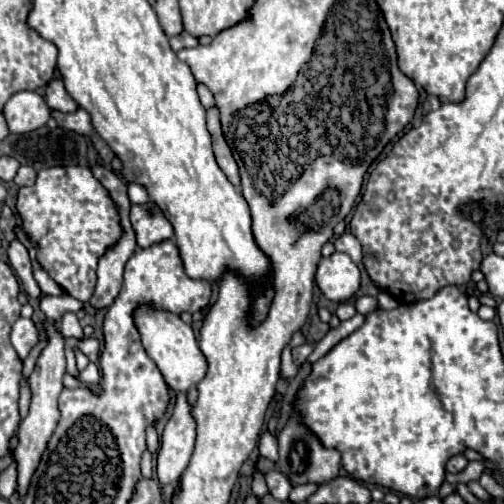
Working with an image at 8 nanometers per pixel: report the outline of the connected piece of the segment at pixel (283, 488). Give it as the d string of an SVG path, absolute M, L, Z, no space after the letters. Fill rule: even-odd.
M275 469L267 473L267 487L269 487L271 495L279 501L285 501L289 497L289 491L291 491L289 479L281 471L275 471Z

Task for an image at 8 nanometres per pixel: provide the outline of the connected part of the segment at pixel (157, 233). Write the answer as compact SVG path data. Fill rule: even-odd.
M153 201L131 205L131 225L135 229L139 247L151 247L155 243L173 239L171 223L163 217L161 209Z

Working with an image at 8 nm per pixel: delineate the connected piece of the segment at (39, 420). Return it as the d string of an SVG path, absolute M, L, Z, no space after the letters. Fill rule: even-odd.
M47 319L47 321L43 321L41 323L41 327L45 329L45 335L47 335L47 345L45 345L45 349L41 351L41 355L39 355L39 359L37 359L37 365L35 365L35 371L31 373L31 377L29 377L29 387L31 387L31 405L29 405L29 415L23 419L23 423L19 425L19 445L17 445L17 449L13 451L13 457L15 457L15 461L17 461L17 471L19 471L19 493L21 493L21 497L23 497L23 493L27 491L27 481L31 481L31 473L35 471L35 465L39 465L39 457L41 457L41 453L43 453L43 449L47 447L47 441L49 441L49 437L51 437L51 433L55 431L55 425L57 425L57 421L59 421L59 409L57 409L57 397L59 397L59 393L63 391L63 375L65 375L65 337L61 335L61 331L55 327L55 321L51 321L51 319Z

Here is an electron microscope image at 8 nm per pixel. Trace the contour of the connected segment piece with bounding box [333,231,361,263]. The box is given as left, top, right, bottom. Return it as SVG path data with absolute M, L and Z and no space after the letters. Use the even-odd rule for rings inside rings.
M345 231L341 237L337 237L333 241L333 245L337 251L347 253L355 263L361 263L361 243L349 231Z

